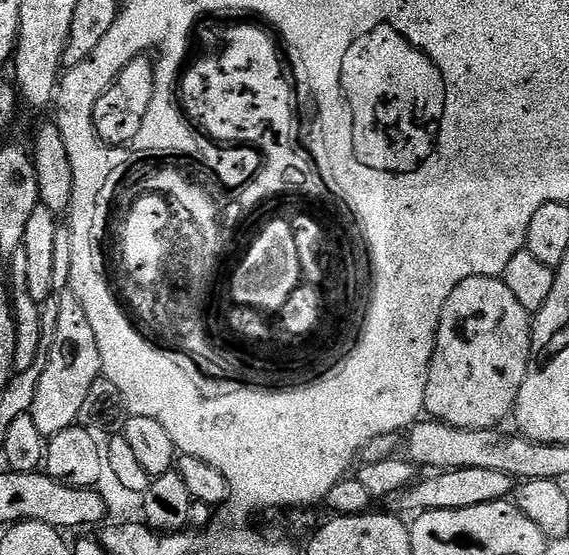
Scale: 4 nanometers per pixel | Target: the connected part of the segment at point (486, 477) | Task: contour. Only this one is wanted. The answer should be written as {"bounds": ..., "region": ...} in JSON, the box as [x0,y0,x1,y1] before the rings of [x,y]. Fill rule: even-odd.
{"bounds":[385,467,517,515],"region":[[[461,467],[460,469],[445,469],[436,472],[434,475],[427,475],[422,479],[416,480],[407,488],[392,493],[386,498],[385,505],[392,514],[407,515],[403,513],[411,513],[410,515],[418,515],[420,513],[428,513],[429,511],[457,511],[465,507],[477,507],[481,503],[493,503],[494,501],[508,500],[514,494],[517,488],[516,478],[510,477],[505,471],[493,471],[486,467]]]}

